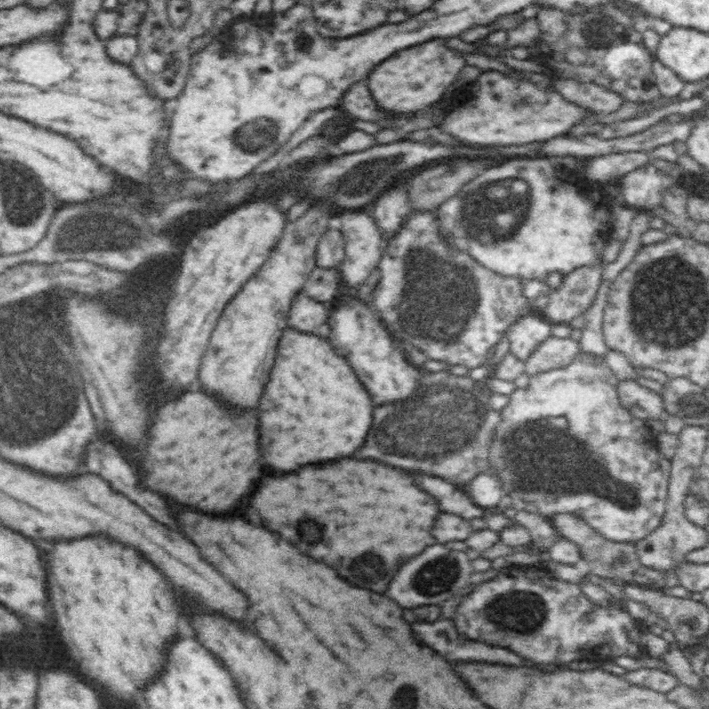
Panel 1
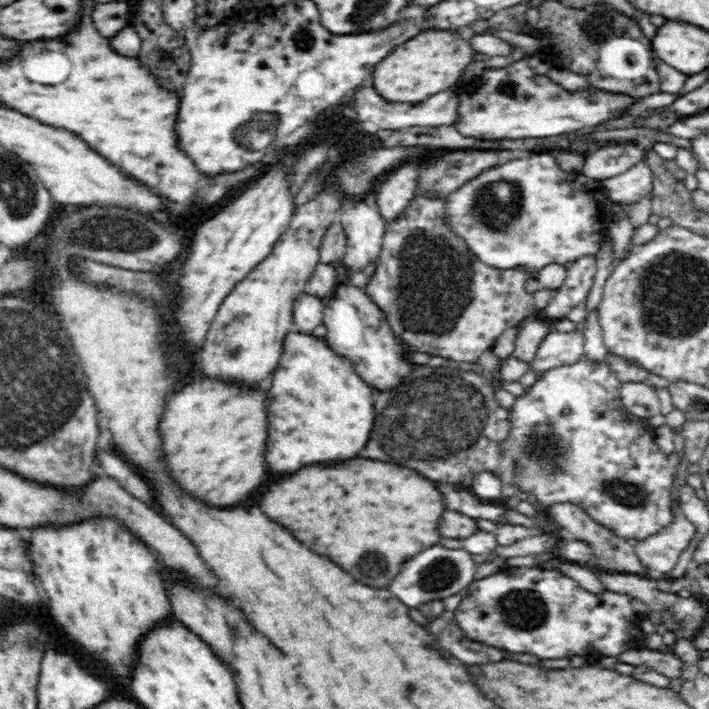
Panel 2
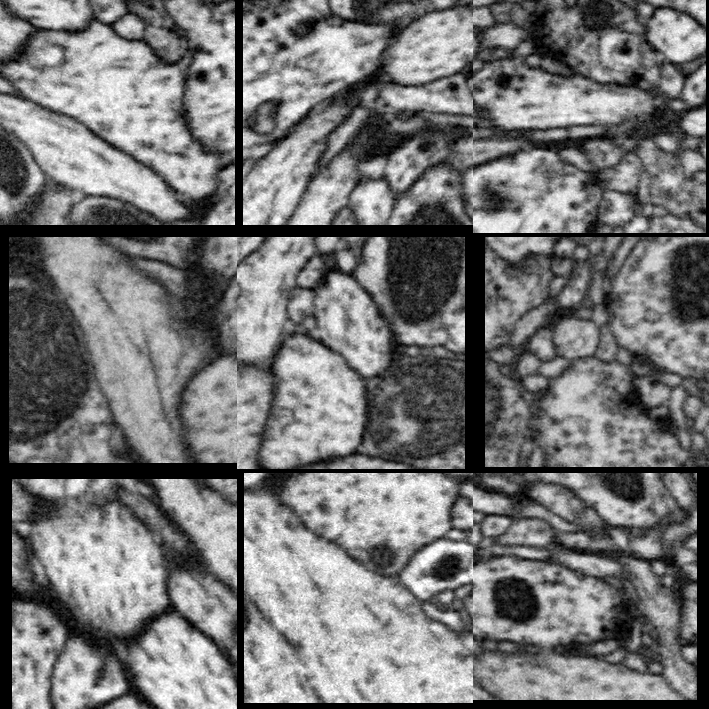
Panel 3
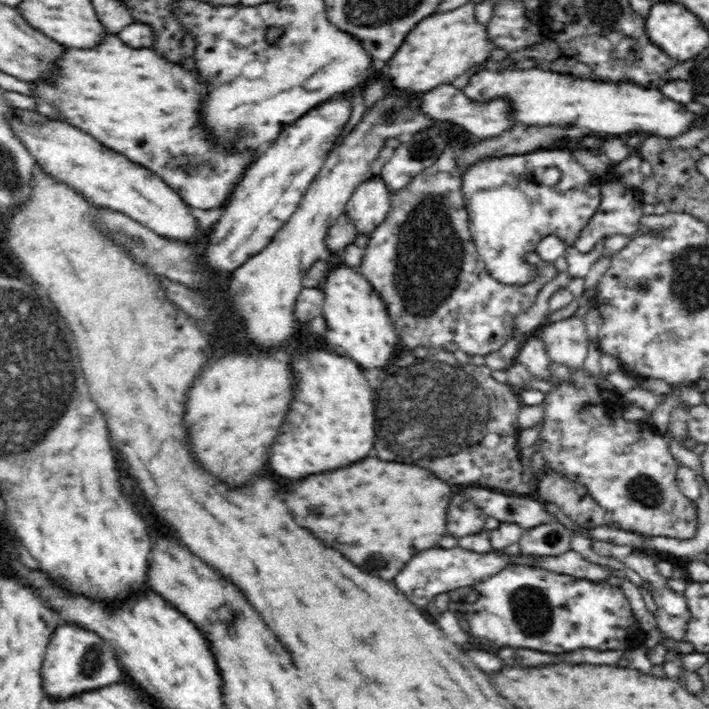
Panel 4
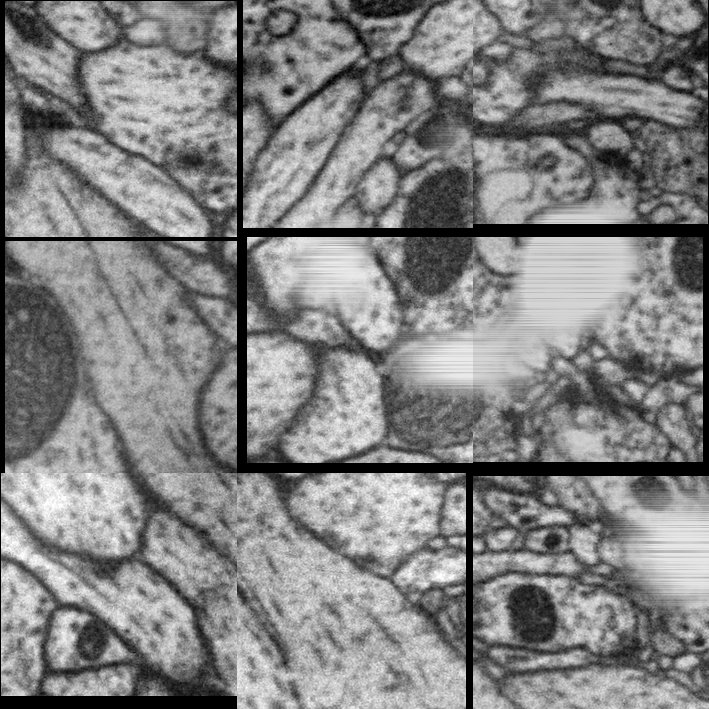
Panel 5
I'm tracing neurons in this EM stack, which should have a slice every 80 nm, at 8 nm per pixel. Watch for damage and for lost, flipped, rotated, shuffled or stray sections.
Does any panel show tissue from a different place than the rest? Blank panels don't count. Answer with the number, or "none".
none

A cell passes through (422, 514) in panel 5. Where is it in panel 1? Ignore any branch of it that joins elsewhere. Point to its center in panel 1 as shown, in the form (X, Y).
(374, 519)

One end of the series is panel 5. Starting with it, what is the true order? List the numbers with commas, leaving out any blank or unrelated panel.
5, 4, 3, 2, 1

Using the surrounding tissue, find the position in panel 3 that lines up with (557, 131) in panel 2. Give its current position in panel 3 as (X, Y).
(553, 127)

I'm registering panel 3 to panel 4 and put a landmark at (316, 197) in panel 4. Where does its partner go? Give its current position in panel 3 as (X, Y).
(322, 185)

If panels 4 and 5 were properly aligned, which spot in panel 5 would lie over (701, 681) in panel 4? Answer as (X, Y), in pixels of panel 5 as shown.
(701, 683)

